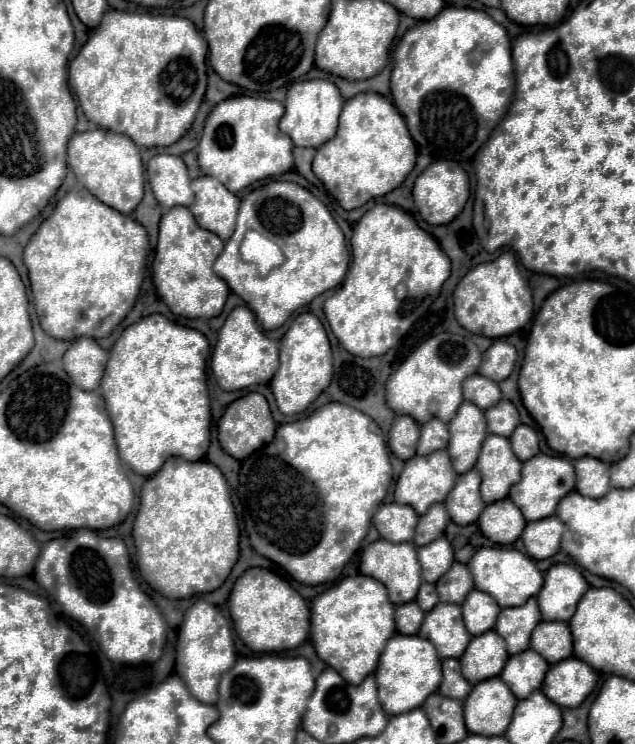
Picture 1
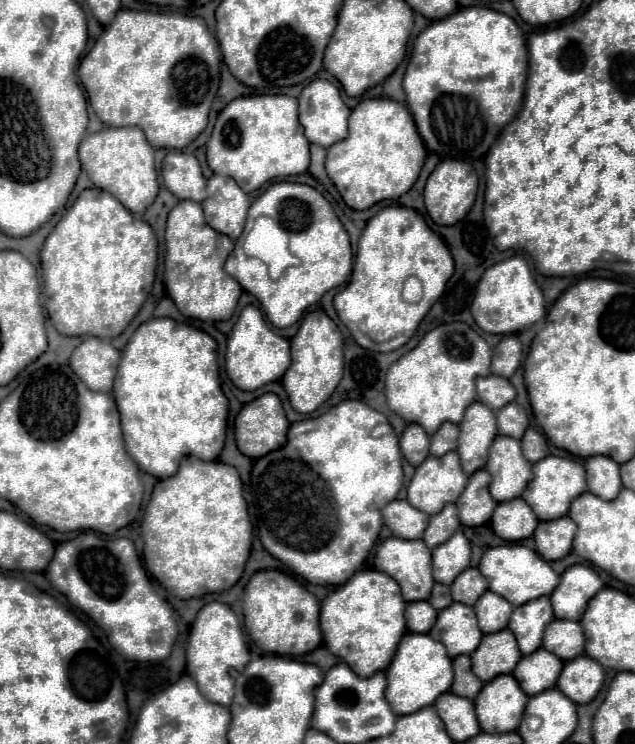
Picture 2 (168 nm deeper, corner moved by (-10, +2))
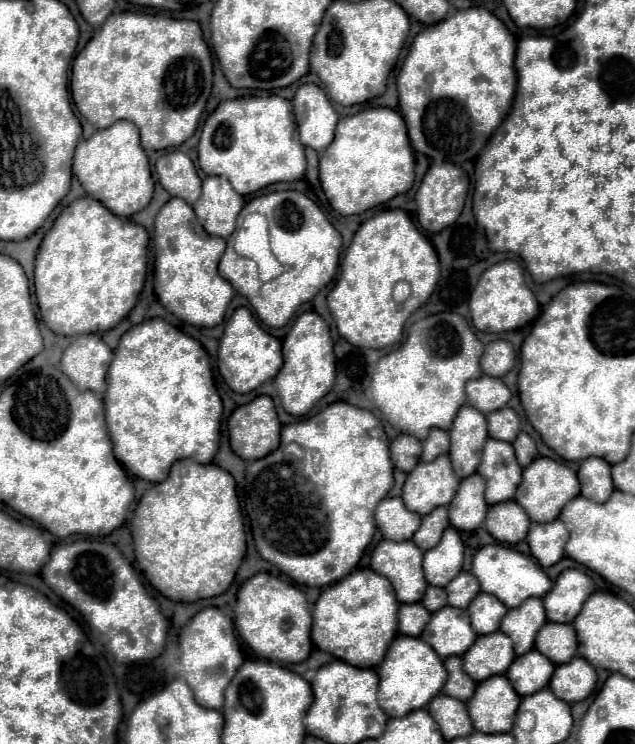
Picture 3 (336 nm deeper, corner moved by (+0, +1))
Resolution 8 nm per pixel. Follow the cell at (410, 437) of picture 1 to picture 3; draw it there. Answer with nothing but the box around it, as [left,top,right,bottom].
[390,434,422,472]

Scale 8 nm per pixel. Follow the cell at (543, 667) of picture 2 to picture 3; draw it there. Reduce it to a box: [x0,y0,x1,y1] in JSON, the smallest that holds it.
[506,648,554,696]

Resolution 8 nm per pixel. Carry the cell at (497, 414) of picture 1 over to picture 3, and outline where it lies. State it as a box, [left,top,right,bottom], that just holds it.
[486,408,520,442]

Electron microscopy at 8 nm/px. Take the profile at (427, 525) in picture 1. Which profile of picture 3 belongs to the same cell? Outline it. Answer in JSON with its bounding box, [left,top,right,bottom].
[412,506,448,550]

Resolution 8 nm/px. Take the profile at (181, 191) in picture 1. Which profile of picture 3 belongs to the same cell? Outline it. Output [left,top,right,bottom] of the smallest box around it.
[156,150,202,204]

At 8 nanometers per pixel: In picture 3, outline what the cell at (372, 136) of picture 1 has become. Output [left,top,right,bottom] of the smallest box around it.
[319,108,414,216]

